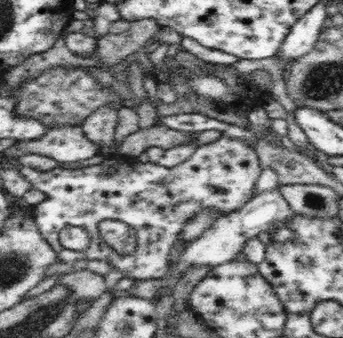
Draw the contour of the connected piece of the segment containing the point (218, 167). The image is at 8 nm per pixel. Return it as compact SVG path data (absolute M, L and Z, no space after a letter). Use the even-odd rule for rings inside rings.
M220 137L214 143L200 145L191 156L180 165L172 168L162 167L152 162L142 163L122 155L106 157L98 165L77 169L57 167L50 171L38 171L28 166L19 167L21 173L32 188L42 192L46 198L34 206L34 216L38 230L50 246L56 251L58 261L72 265L80 259L105 259L114 270L126 272L126 277L135 280L162 279L168 277L168 256L172 244L178 233L184 229L197 211L214 208L218 215L224 215L241 208L254 197L254 187L260 178L261 167L258 164L254 146L250 146L239 139ZM104 219L117 219L123 221L134 229L137 244L135 250L128 254L128 259L106 259L106 255L96 255L100 251L98 239L100 221Z

